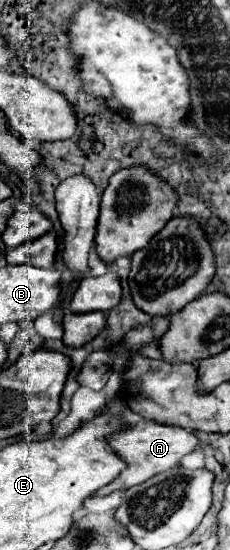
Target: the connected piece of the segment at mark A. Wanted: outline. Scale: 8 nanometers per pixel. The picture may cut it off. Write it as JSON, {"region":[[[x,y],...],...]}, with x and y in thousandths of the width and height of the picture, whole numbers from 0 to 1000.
{"region":[[[622,762],[587,776],[552,776],[552,780],[483,787],[465,795],[465,809],[483,813],[491,824],[509,824],[552,842],[552,853],[526,864],[509,864],[509,871],[491,871],[491,878],[474,878],[448,889],[430,889],[404,904],[439,904],[439,900],[465,900],[483,893],[517,893],[517,889],[561,889],[561,885],[613,882],[639,871],[657,871],[665,864],[691,864],[691,860],[709,860],[726,853],[770,849],[778,838],[796,835],[796,827],[813,827],[813,824],[857,816],[865,802],[848,798],[839,784],[743,776],[743,773],[691,773],[674,765],[630,765]]]}

